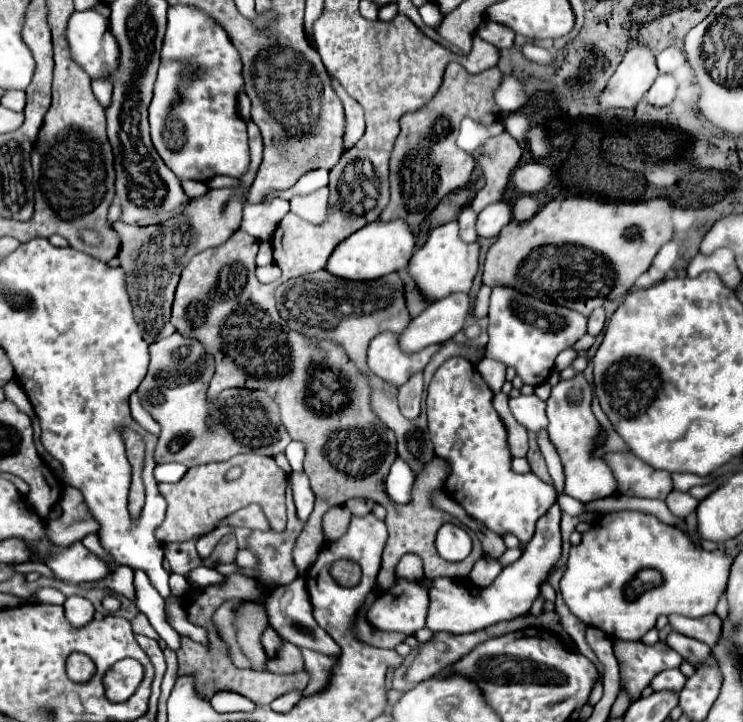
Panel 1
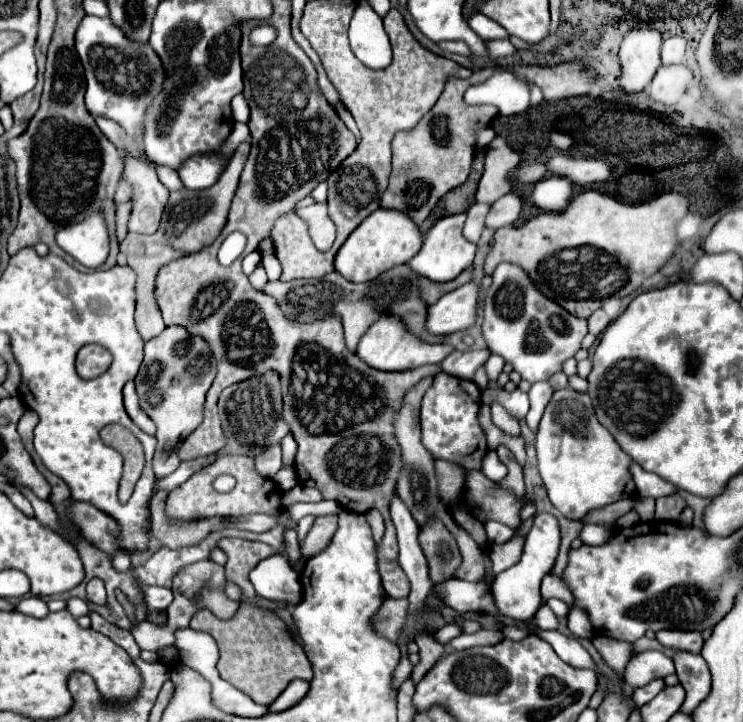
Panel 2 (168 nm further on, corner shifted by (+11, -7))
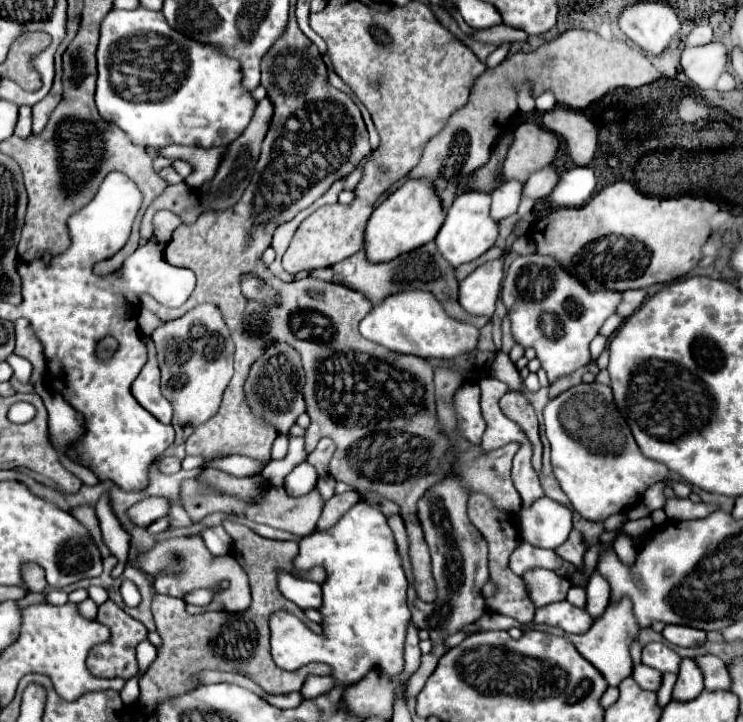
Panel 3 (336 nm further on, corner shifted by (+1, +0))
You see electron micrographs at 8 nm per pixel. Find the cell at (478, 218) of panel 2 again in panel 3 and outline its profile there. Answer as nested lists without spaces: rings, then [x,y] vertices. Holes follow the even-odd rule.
[[[516,179],[504,181],[494,193],[492,193],[492,207],[490,213],[496,221],[516,213],[518,205],[520,205],[520,197],[522,197],[522,183]]]

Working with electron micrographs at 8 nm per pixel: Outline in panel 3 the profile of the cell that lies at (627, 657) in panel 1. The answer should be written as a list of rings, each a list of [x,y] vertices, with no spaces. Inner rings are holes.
[[[648,643],[642,651],[642,663],[658,669],[660,673],[678,673],[680,655],[664,643]]]

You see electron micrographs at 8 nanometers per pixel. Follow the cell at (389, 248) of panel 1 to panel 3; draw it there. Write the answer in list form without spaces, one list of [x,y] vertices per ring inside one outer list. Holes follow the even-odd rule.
[[[408,179],[402,187],[390,193],[372,213],[366,227],[366,255],[370,261],[392,261],[394,257],[432,241],[444,223],[442,201],[430,179]]]

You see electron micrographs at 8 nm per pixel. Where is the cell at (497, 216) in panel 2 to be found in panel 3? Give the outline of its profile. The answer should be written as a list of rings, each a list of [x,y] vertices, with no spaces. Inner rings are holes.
[[[546,165],[530,175],[530,179],[524,183],[524,195],[532,199],[542,199],[552,193],[552,189],[558,185],[560,173],[554,165]]]

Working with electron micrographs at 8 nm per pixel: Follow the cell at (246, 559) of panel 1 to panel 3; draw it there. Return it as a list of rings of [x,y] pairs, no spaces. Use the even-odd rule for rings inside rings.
[[[222,525],[204,529],[202,539],[204,539],[206,547],[212,551],[212,555],[226,555],[230,549],[230,537],[224,533]]]

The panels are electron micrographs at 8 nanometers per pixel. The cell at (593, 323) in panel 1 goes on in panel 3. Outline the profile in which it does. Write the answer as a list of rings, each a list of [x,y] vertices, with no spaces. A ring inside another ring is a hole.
[[[634,289],[634,291],[626,291],[624,293],[624,299],[622,299],[622,303],[618,305],[618,309],[616,309],[616,313],[620,313],[620,315],[624,315],[624,317],[630,317],[642,303],[644,303],[644,299],[648,297],[648,289]]]

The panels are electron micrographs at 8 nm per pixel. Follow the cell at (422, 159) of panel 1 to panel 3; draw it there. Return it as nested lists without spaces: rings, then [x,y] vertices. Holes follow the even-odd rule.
[[[568,29],[550,43],[538,47],[536,51],[514,53],[512,57],[506,57],[496,69],[486,69],[476,79],[468,105],[454,113],[454,117],[450,117],[442,133],[430,139],[430,145],[426,145],[420,163],[410,171],[408,177],[430,177],[444,207],[448,209],[456,199],[460,181],[488,161],[492,143],[500,133],[494,131],[494,127],[502,127],[506,119],[510,119],[518,111],[518,99],[514,89],[524,81],[532,81],[532,97],[538,97],[540,93],[550,89],[556,95],[558,103],[572,109],[586,109],[592,101],[604,97],[610,89],[634,89],[654,83],[660,77],[662,73],[650,63],[644,51],[632,49],[624,41],[606,41],[594,31]]]

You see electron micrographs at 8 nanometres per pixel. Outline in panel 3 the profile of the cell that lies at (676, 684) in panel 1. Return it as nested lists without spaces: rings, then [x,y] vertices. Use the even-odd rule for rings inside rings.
[[[642,663],[634,667],[632,677],[634,677],[634,681],[636,681],[642,689],[646,689],[646,691],[658,691],[658,687],[660,687],[660,683],[662,683],[662,673],[658,673],[656,669],[652,669],[652,667],[648,667],[648,665],[642,665]]]

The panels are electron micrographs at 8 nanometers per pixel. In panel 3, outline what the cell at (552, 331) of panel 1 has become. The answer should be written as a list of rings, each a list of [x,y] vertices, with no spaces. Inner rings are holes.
[[[536,253],[512,261],[502,281],[502,301],[512,321],[514,339],[524,347],[536,349],[548,381],[554,383],[590,361],[588,345],[620,305],[622,293],[612,289],[590,291],[578,277],[566,273],[554,257]]]

